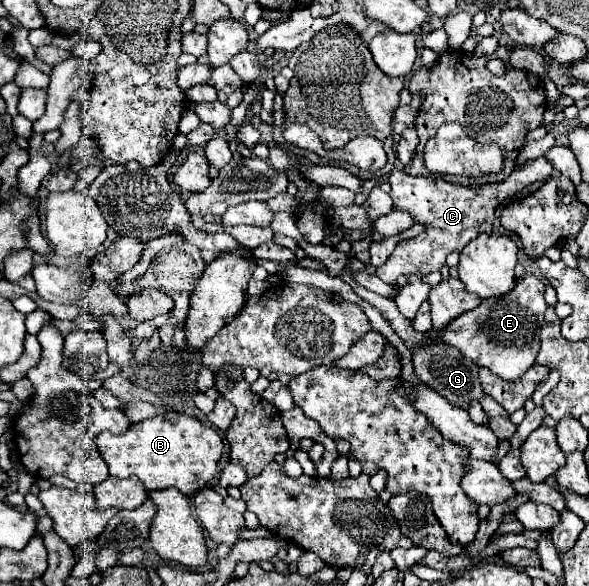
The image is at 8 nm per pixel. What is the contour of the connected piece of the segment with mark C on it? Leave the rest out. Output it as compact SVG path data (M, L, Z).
M540 156L534 160L526 160L520 168L514 168L514 172L500 184L470 190L464 186L450 184L442 178L410 176L404 170L392 170L388 182L392 186L390 196L394 200L394 208L400 212L408 212L414 218L414 224L422 224L424 230L410 240L398 242L396 250L390 254L386 264L378 268L378 276L384 282L394 284L396 278L402 274L430 274L434 270L442 270L450 252L460 252L466 246L466 242L476 238L480 232L492 232L494 212L506 198L512 198L524 192L528 186L550 178L550 174L550 162L546 162L546 158Z

